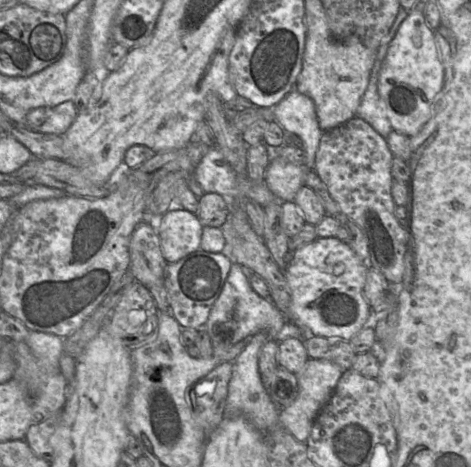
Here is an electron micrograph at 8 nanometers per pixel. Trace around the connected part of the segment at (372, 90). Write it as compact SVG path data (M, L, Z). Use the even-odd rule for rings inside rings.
M376 61L372 68L367 89L356 112L356 117L367 122L385 139L393 131L385 105L378 92L378 78L383 61Z

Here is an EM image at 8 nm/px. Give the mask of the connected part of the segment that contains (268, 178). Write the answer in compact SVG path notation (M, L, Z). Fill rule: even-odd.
M272 156L264 181L278 200L293 201L297 191L304 185L306 171L306 167L293 164L279 156Z

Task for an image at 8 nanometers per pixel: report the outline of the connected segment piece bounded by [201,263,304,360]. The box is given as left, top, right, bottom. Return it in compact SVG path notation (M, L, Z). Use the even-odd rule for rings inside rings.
M232 263L229 274L217 300L213 304L209 317L201 328L210 336L213 355L219 357L244 338L251 338L259 332L266 332L270 338L280 342L287 338L303 338L303 330L281 312L270 299L264 299L257 294L250 286L243 267Z

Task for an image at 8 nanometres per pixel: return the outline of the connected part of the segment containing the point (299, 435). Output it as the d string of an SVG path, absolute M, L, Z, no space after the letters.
M309 358L303 368L295 374L298 381L297 397L290 405L280 408L280 426L286 429L296 440L305 443L316 416L332 396L342 374L343 369L334 362Z

